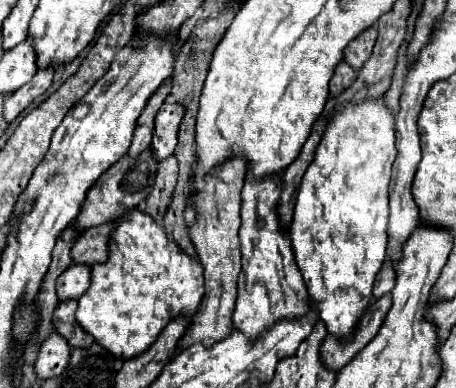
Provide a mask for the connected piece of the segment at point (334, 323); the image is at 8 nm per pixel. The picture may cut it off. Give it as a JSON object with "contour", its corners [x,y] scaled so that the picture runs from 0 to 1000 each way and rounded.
{"contour":[[[803,258],[763,268],[750,289],[728,299],[719,330],[693,381],[689,423],[675,428],[658,495],[649,510],[645,562],[636,577],[640,644],[649,680],[667,711],[675,758],[684,763],[702,825],[719,856],[746,876],[772,876],[789,814],[807,799],[816,773],[816,732],[846,665],[846,588],[851,588],[851,474],[855,438],[868,412],[868,335],[864,299],[846,284],[838,258]]]}

